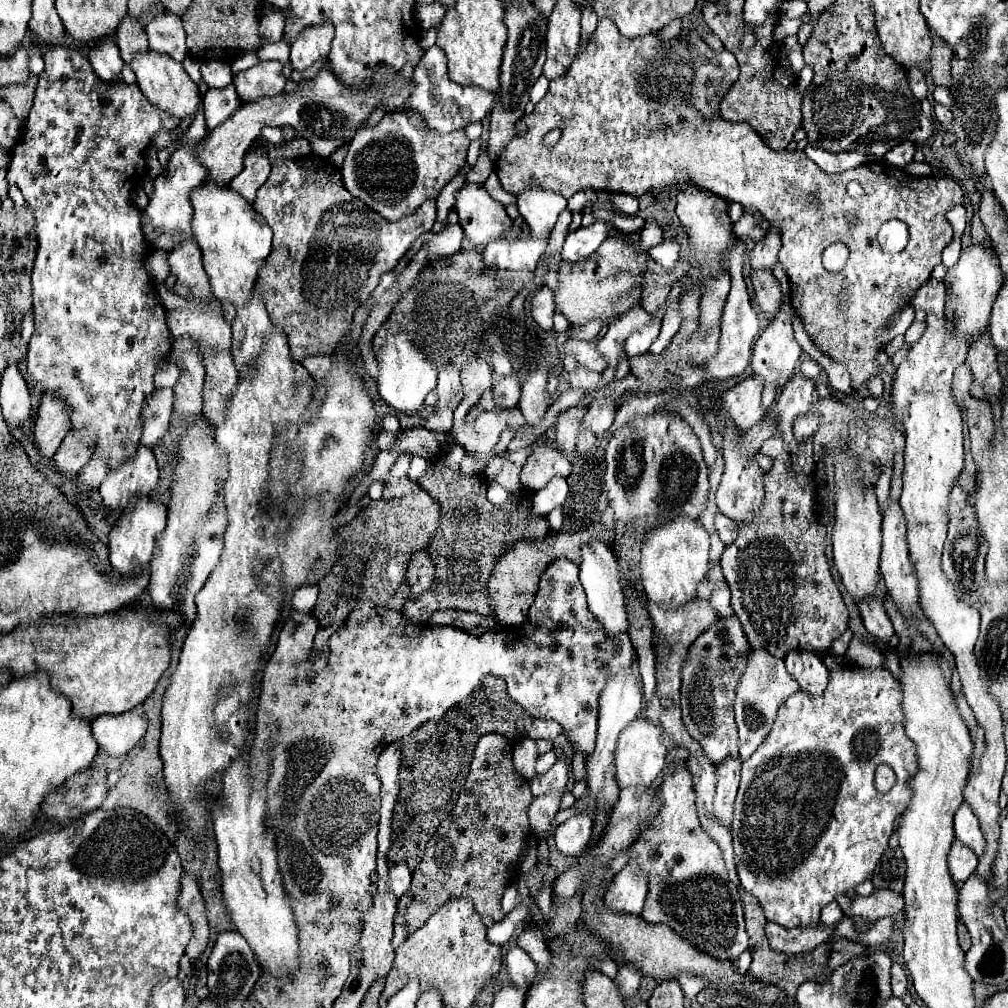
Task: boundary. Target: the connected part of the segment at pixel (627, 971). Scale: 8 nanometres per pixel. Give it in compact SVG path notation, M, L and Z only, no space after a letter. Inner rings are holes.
M635 965L619 967L619 975L617 975L615 983L617 983L621 995L623 997L631 997L639 989L641 977L643 977L643 973L639 973L639 969L635 969Z

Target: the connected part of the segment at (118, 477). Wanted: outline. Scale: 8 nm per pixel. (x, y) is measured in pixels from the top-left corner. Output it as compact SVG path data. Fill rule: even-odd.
M139 445L135 455L109 471L101 483L101 497L109 509L127 509L131 499L149 495L159 481L157 461L151 447Z

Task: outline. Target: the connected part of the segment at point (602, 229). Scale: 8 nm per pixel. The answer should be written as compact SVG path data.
M595 221L589 227L579 227L571 233L567 233L567 239L565 239L563 251L561 251L563 261L581 261L581 259L587 259L589 255L593 255L597 251L597 247L605 241L605 233L611 227L613 225L607 221Z

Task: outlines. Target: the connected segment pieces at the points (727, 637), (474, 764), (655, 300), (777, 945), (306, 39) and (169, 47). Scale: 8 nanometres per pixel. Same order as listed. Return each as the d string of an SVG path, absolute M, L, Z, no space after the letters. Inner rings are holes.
M737 617L719 619L689 649L681 669L681 709L689 735L701 745L703 755L717 767L727 757L739 757L737 725L733 717L733 699L737 681L745 669L749 647Z
M501 733L483 735L471 759L471 771L457 797L453 811L441 821L431 835L425 857L413 873L409 891L397 903L393 947L399 947L413 931L451 897L467 897L473 901L475 911L481 917L501 921L507 913L501 909L501 897L505 887L513 881L519 853L529 837L527 809L535 799L525 781L513 767L511 753L515 741Z
M653 259L647 261L647 271L643 273L643 293L641 293L641 307L655 315L657 311L663 311L671 287L683 279L689 271L689 261L679 259L673 271L665 271L661 265L657 265Z
M767 923L765 931L767 931L771 949L775 949L779 953L787 953L787 955L813 951L817 945L827 943L833 937L833 929L825 927L821 923L811 925L811 927L795 927L795 929Z
M323 21L323 25L309 25L299 33L295 43L291 43L291 65L297 71L311 67L317 59L329 53L331 39L333 39L331 21Z
M159 13L155 15L149 25L145 27L151 49L159 53L167 53L177 61L183 61L187 57L185 47L185 31L181 25L181 17L175 17L175 13Z

